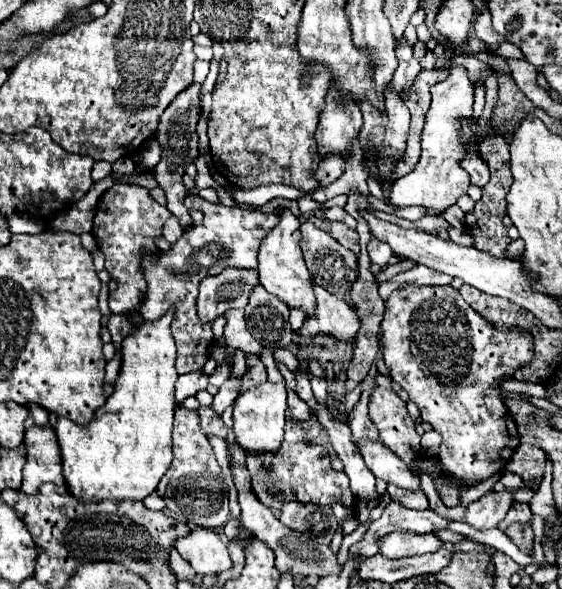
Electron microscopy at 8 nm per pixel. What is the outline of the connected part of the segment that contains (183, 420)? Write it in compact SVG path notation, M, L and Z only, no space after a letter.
M182 406L176 408L176 420L174 420L174 460L168 472L162 476L156 492L166 500L166 506L178 514L180 518L186 518L190 524L198 524L202 528L220 528L228 522L228 490L224 484L222 468L218 466L212 446L208 444L206 434L200 430L198 414L196 410L186 410Z

